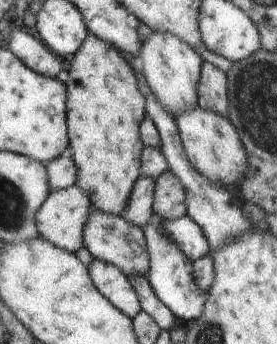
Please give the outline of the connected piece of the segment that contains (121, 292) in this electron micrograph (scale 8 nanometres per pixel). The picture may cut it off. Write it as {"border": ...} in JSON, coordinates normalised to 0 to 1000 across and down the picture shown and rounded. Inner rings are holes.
{"border":[[[339,753],[321,767],[321,799],[347,843],[397,875],[448,919],[480,927],[509,904],[509,884],[462,805],[422,773]]]}

